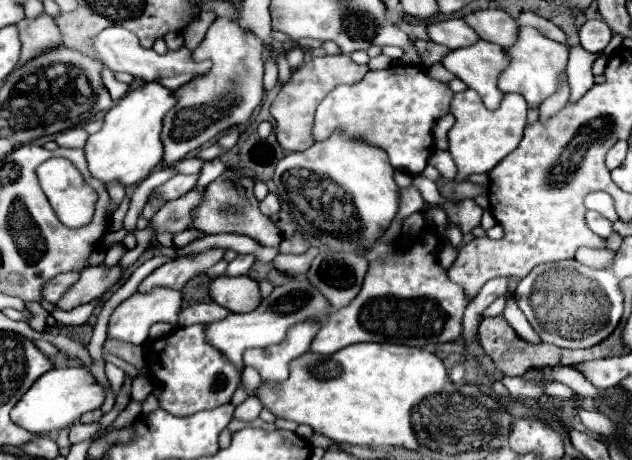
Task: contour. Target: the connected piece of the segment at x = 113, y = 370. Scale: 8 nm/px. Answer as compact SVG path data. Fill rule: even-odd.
M106 364L106 378L108 378L108 382L112 384L114 390L120 390L120 384L124 380L124 370L116 368L114 364Z

